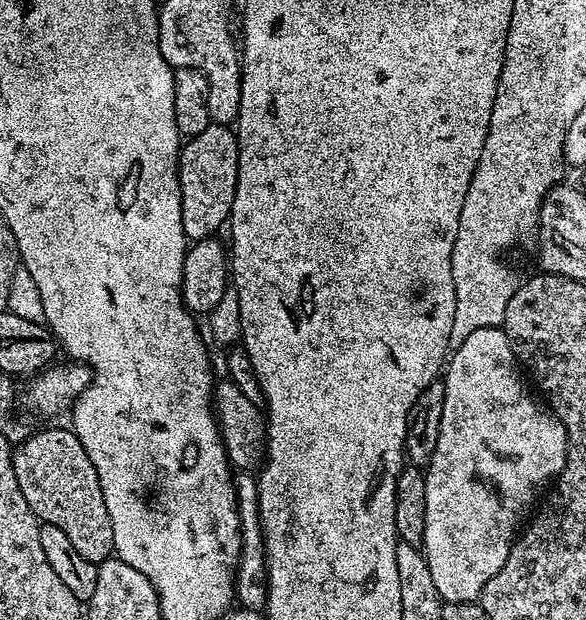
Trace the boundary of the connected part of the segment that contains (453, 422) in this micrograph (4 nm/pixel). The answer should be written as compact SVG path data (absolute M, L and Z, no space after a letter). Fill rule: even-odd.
M504 327L475 330L475 334L468 336L467 342L463 342L448 357L447 367L443 372L443 383L445 397L443 398L443 418L439 422L439 443L435 445L435 454L431 456L428 468L424 469L425 485L427 486L427 530L425 531L423 551L427 566L431 570L431 579L435 582L435 590L439 590L442 601L447 604L467 604L480 597L483 586L487 586L487 582L491 582L491 578L495 578L495 574L499 574L503 562L507 562L507 554L513 548L514 539L518 535L523 521L530 515L529 507L536 502L537 495L541 491L544 493L554 483L555 478L561 475L569 443L565 427L557 421L556 416L548 407L543 406L542 401L534 395L530 385L523 379L522 369L511 350Z

